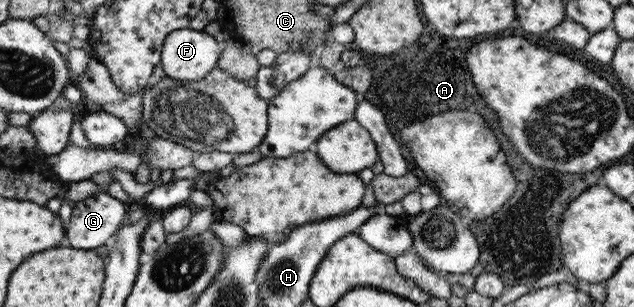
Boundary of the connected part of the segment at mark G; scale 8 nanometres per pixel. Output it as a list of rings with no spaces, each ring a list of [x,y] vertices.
[[[99,191],[83,200],[74,202],[71,207],[69,223],[64,228],[70,247],[74,249],[93,249],[97,246],[109,245],[111,238],[117,229],[125,223],[129,206],[109,195],[107,192]]]

